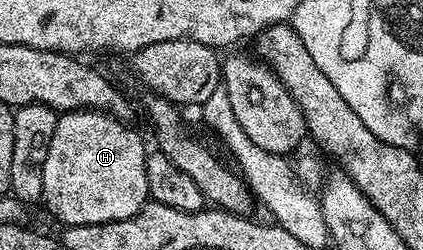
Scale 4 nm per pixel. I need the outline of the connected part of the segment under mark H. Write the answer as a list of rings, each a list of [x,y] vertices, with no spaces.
[[[97,110],[60,113],[57,128],[53,128],[53,140],[49,140],[49,156],[45,156],[43,202],[53,217],[63,221],[64,227],[129,220],[147,205],[149,180],[145,176],[145,164],[149,150],[143,147],[142,136],[127,126],[130,125],[126,121]]]

